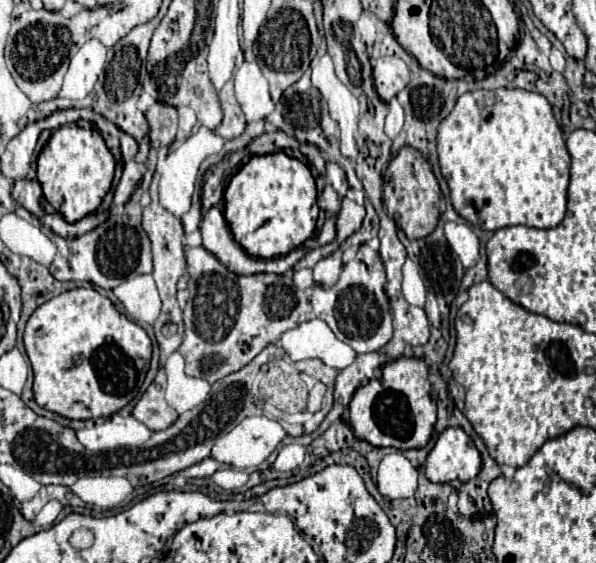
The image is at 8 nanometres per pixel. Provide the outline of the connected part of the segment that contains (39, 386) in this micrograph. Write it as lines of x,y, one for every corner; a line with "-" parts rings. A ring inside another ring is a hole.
93,287
69,289
37,307
27,321
23,339
27,357
35,373
33,393
37,405
67,419
111,417
121,411
137,397
153,353
149,335
135,321
119,315
115,305
107,297
99,295

